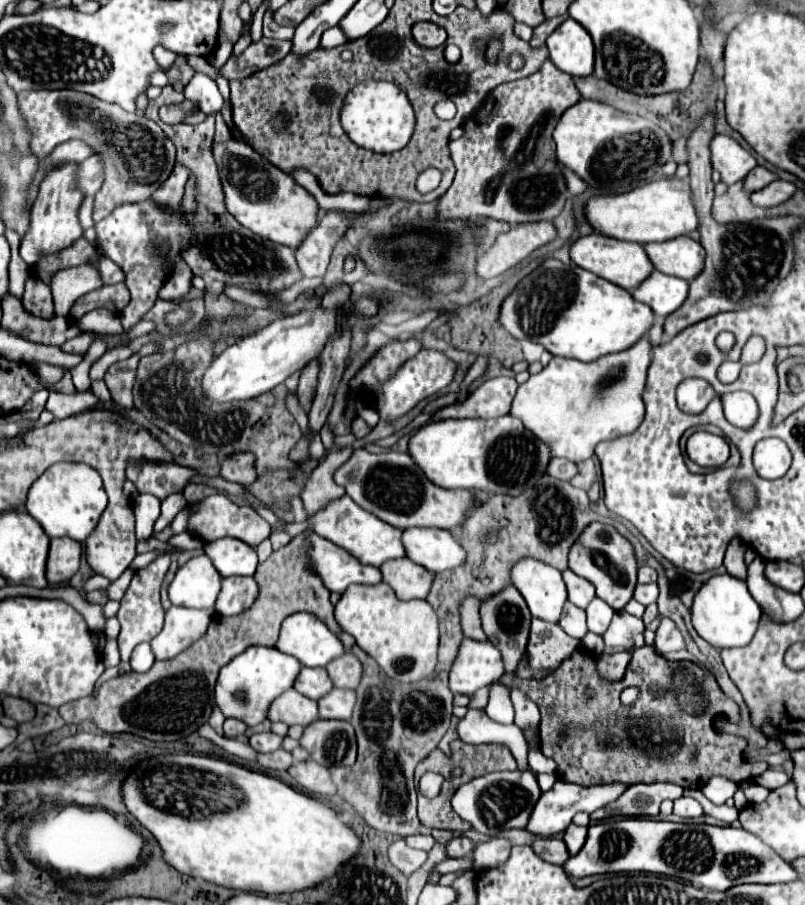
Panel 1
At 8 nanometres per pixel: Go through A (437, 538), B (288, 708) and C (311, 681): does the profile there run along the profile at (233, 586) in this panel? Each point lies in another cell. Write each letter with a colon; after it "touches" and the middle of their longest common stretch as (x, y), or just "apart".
A: apart
B: apart
C: apart

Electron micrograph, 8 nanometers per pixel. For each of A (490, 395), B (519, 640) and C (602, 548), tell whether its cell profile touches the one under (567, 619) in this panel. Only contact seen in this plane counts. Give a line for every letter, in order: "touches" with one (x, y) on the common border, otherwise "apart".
A: apart
B: apart
C: apart

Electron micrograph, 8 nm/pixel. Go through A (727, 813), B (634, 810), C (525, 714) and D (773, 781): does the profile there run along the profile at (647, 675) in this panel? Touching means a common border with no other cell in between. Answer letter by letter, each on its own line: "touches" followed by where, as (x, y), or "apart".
A: touches (693, 788)
B: touches (657, 782)
C: touches (533, 701)
D: touches (760, 774)

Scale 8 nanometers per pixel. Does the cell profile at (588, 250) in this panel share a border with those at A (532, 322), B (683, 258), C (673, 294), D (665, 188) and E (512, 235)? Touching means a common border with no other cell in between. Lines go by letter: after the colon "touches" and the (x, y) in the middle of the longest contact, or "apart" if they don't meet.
A: touches (600, 276)
B: touches (648, 257)
C: touches (641, 282)
D: touches (618, 239)
E: apart

